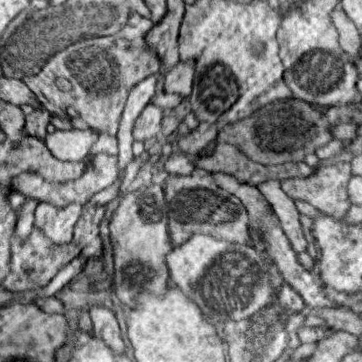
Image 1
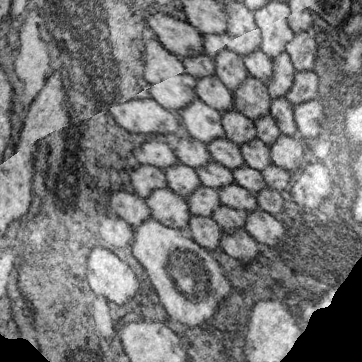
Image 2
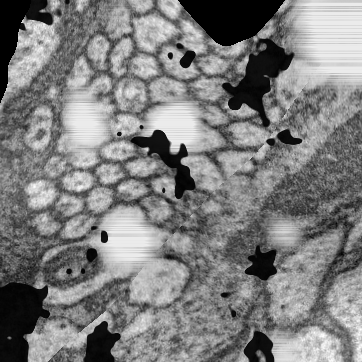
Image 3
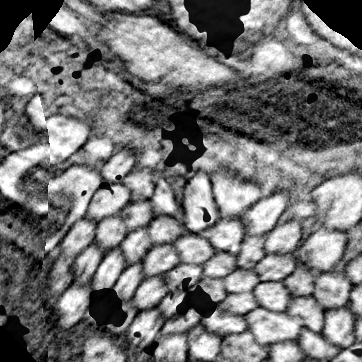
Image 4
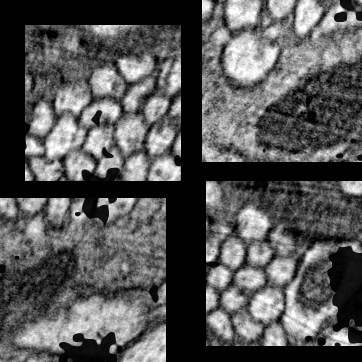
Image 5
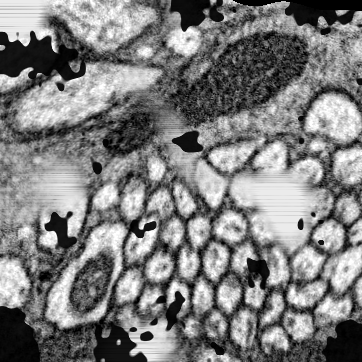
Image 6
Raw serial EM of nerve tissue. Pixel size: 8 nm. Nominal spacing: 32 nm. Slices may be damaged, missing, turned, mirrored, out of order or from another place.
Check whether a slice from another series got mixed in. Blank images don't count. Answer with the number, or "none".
1

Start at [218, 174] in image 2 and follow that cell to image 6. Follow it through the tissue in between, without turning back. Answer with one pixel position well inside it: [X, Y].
[188, 261]

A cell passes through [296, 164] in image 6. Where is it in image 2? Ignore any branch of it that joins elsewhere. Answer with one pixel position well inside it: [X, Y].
[205, 15]

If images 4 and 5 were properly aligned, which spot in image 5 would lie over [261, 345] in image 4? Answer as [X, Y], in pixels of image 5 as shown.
[62, 110]

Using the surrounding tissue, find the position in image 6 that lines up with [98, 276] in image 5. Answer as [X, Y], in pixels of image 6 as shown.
[73, 143]

